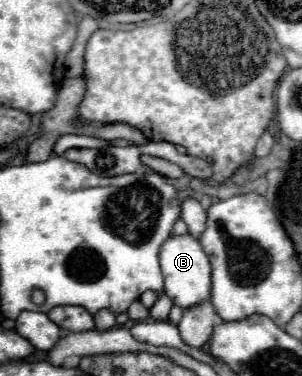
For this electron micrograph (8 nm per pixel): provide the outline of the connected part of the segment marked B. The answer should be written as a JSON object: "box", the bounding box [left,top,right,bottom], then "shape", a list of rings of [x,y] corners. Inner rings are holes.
{"box":[160,233,210,307],"shape":[[[190,233],[186,235],[170,235],[160,245],[160,269],[164,275],[164,293],[172,299],[172,303],[180,307],[192,307],[200,301],[210,299],[210,261],[204,253],[198,239],[194,239]]]}

